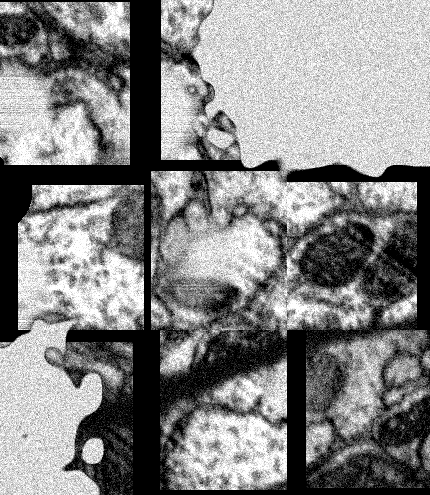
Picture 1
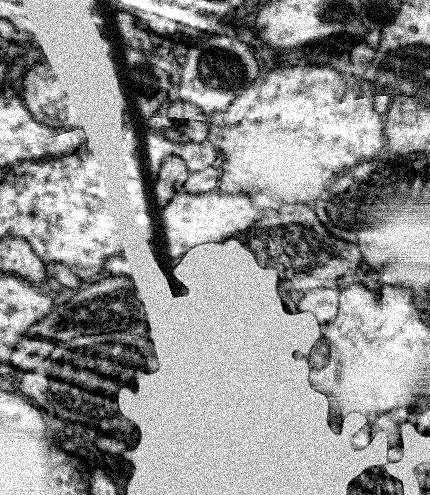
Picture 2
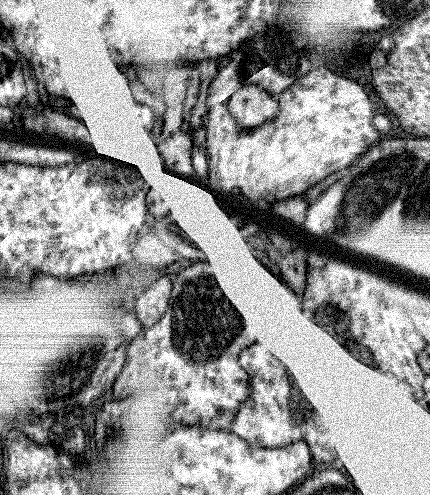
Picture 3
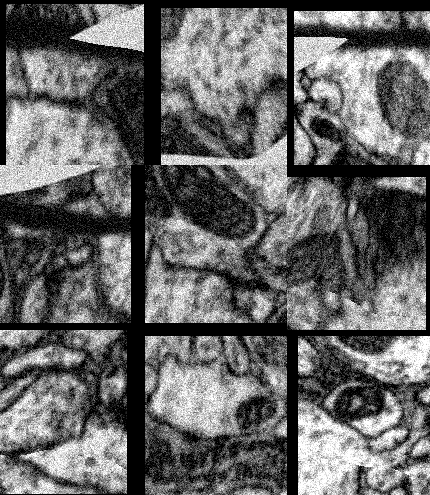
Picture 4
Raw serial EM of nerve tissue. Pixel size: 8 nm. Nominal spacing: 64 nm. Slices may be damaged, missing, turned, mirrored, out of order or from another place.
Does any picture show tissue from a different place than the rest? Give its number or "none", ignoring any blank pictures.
none

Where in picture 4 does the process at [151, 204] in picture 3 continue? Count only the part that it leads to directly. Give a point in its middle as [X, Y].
[233, 352]

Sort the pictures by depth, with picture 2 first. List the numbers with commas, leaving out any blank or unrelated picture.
2, 4, 1, 3

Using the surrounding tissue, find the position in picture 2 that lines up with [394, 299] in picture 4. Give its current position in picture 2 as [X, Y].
[316, 94]

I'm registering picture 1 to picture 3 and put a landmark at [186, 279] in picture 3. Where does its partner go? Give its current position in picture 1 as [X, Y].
[206, 338]

